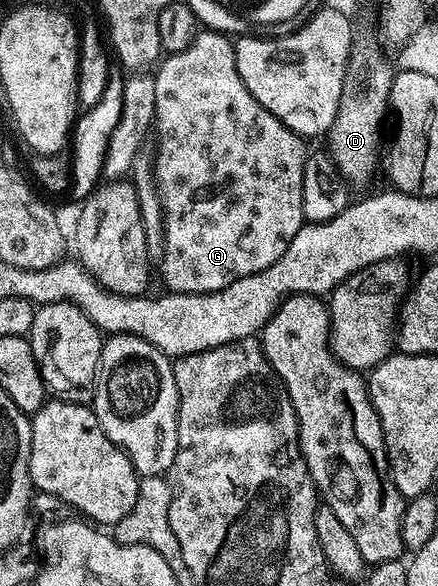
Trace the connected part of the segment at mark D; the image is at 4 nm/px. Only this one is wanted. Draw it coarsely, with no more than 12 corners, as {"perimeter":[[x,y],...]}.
{"perimeter":[[349,54],[327,153],[354,187],[373,178],[395,66]]}

